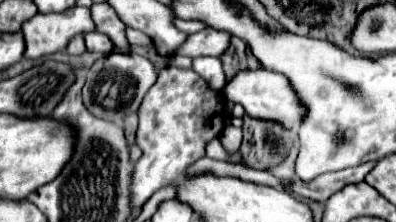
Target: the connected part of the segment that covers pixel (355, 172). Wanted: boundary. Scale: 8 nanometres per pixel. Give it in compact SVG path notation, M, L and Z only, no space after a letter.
M368 162L368 164L360 164L354 168L340 170L340 172L328 172L324 176L318 176L312 182L302 182L296 178L290 190L302 198L310 198L314 202L326 202L334 192L342 190L344 186L362 182L372 166L374 166L374 162Z

